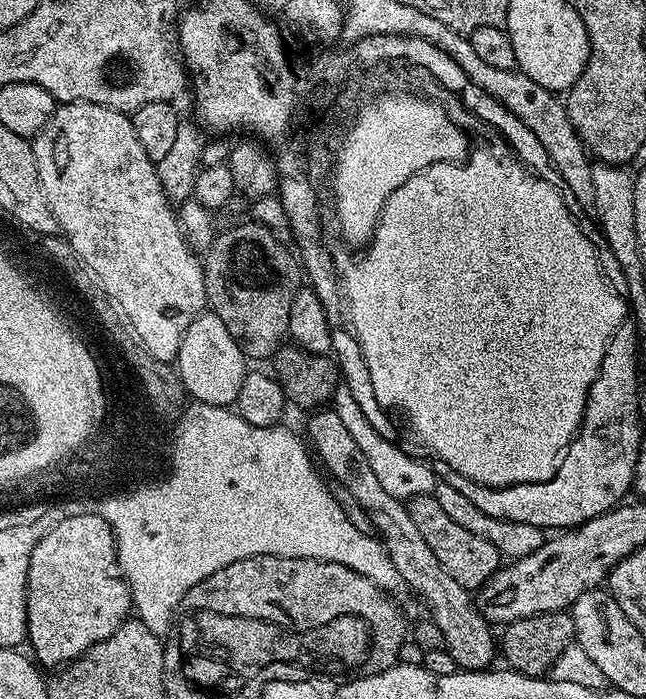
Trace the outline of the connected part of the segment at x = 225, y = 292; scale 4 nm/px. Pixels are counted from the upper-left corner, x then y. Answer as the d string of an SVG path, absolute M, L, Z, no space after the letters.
M266 224L262 229L241 228L224 236L224 239L216 244L215 251L209 254L208 286L205 289L207 307L219 309L223 325L233 335L245 357L252 359L253 356L256 360L264 361L271 358L285 343L290 306L302 287L302 268L293 249L287 243L284 245L272 232L273 229Z

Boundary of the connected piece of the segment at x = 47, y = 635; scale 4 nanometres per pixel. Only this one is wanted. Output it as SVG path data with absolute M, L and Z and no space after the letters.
M81 510L77 516L66 518L34 546L30 554L28 571L28 635L27 643L32 643L36 651L34 660L37 665L45 664L48 670L56 670L79 658L90 646L110 638L122 622L129 619L132 607L132 592L120 573L116 563L116 539L112 527L103 516L95 511Z

